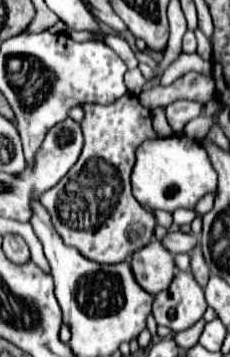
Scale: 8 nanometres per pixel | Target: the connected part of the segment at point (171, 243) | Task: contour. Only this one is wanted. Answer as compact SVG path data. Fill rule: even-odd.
M181 230L177 232L169 232L165 238L163 238L163 246L173 252L173 254L181 254L181 252L191 252L195 246L197 246L197 238L191 236L191 234L185 234Z

